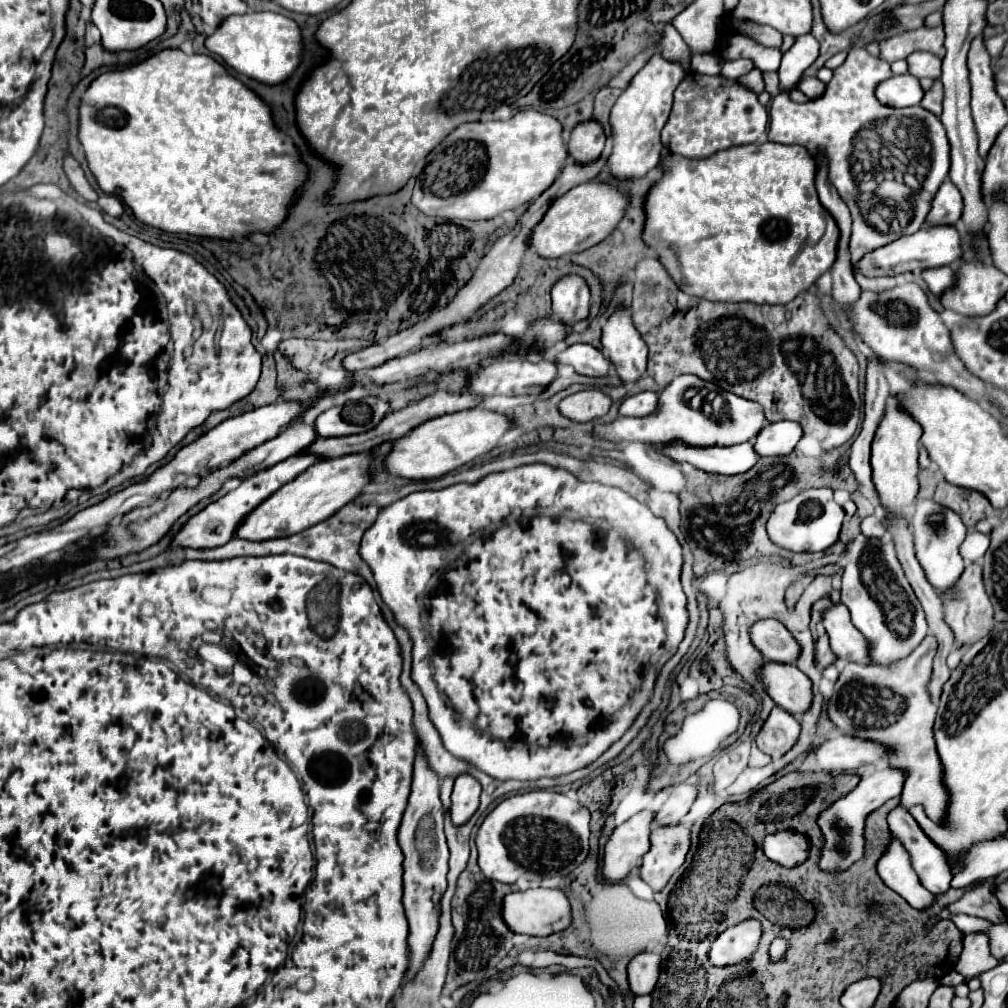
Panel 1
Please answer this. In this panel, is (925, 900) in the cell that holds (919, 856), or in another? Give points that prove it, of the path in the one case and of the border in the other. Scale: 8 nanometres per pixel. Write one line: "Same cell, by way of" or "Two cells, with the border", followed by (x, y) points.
Two cells, with the border (892, 838), (896, 839), (908, 853), (909, 863), (917, 874), (920, 884), (935, 895)

